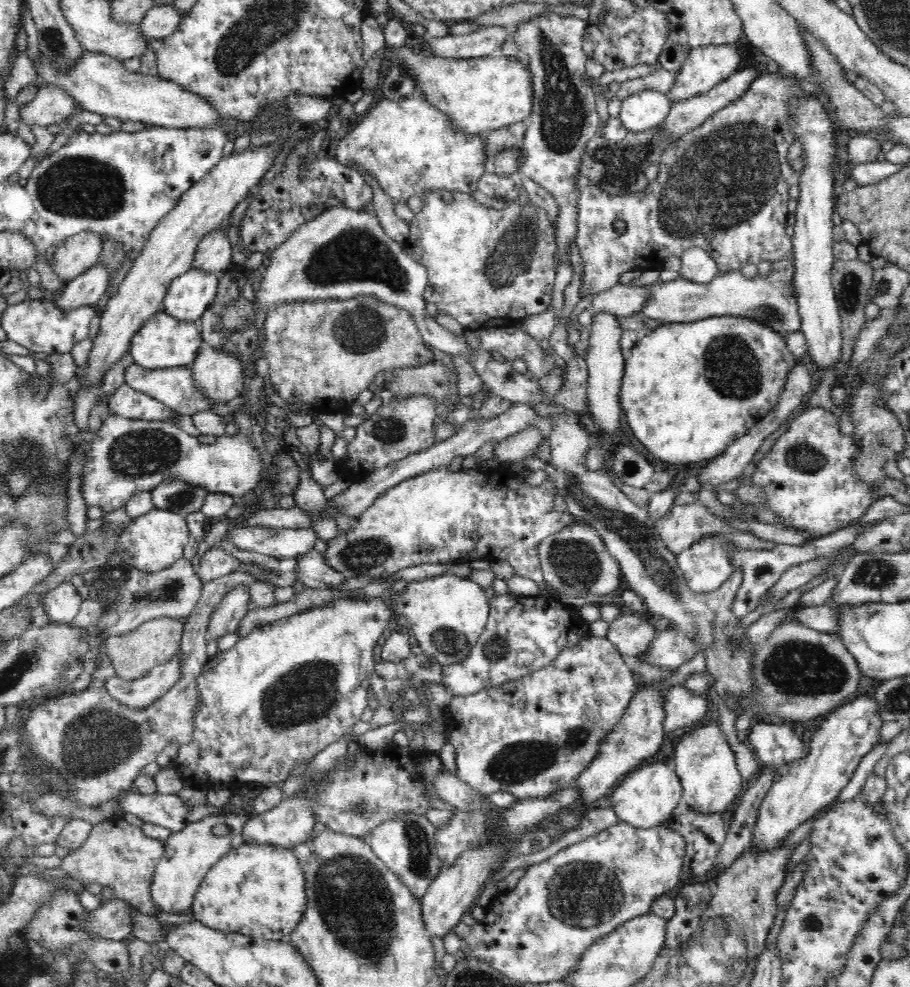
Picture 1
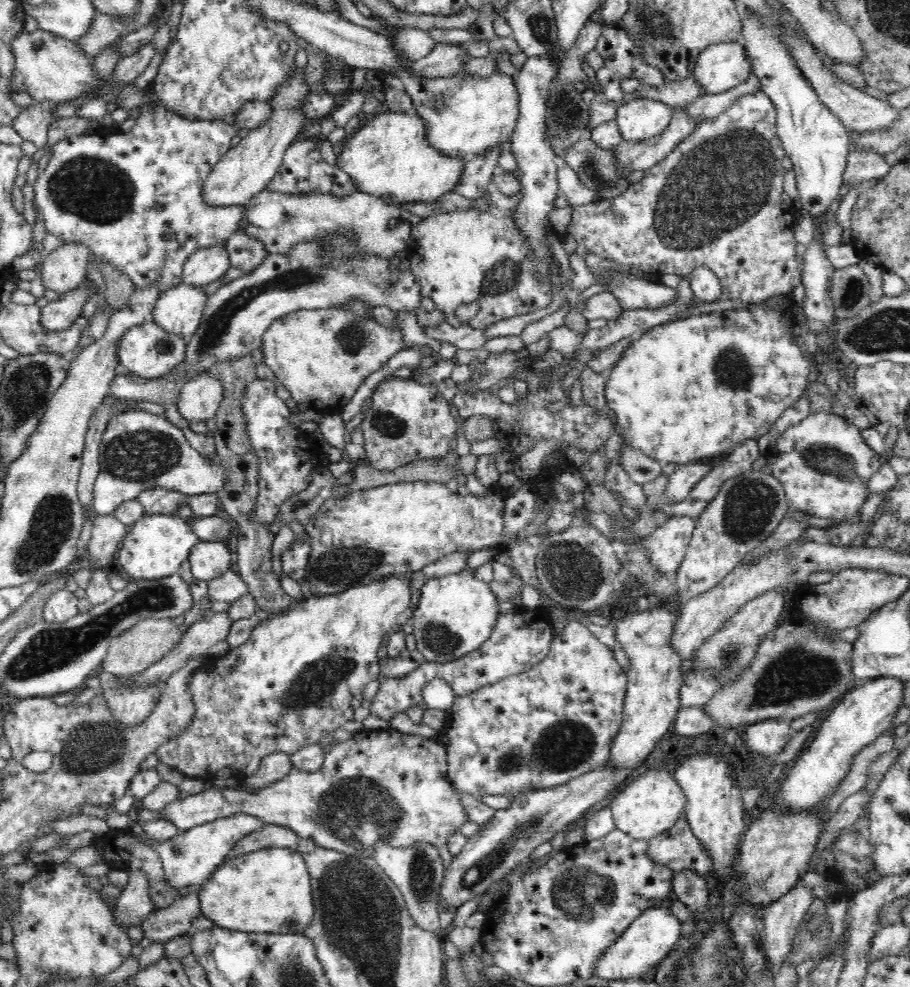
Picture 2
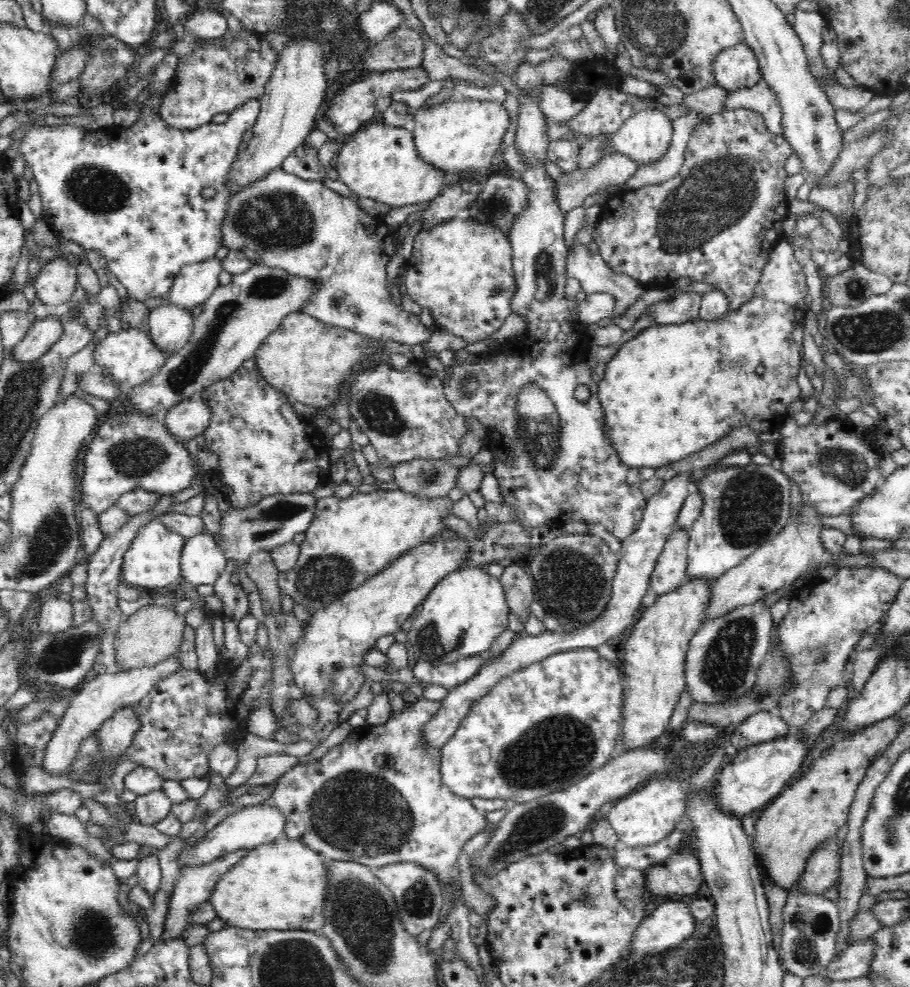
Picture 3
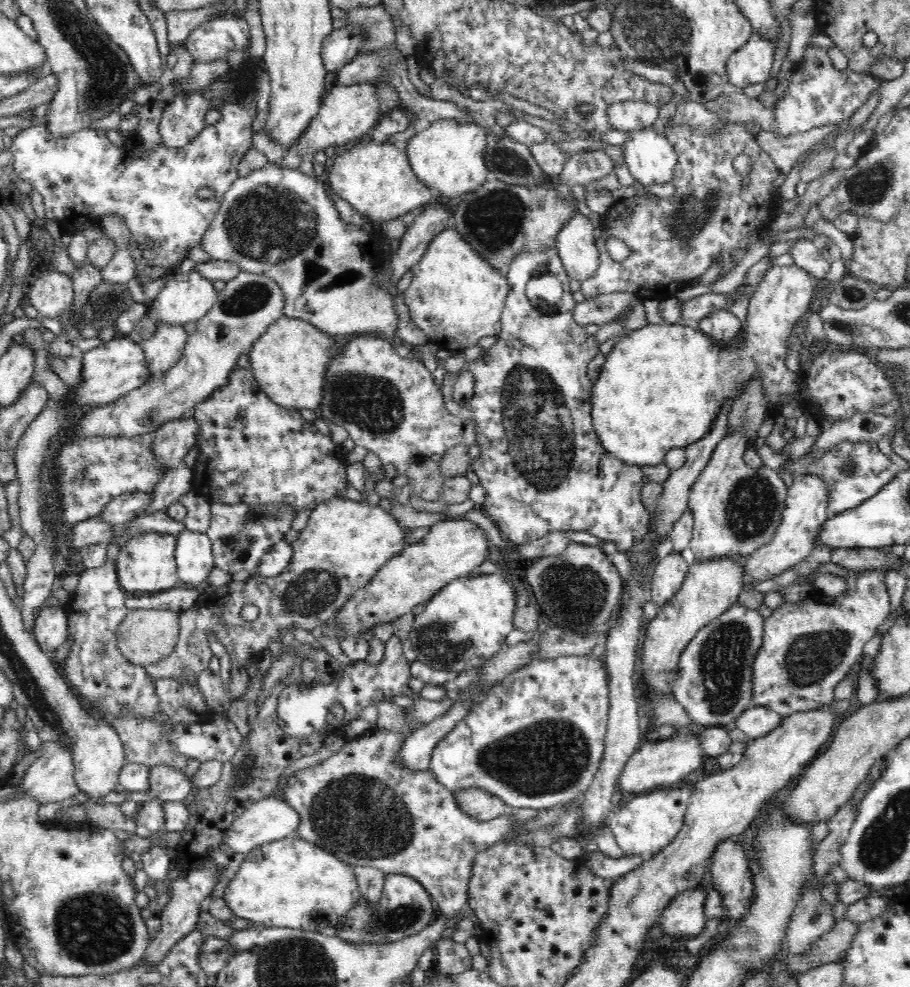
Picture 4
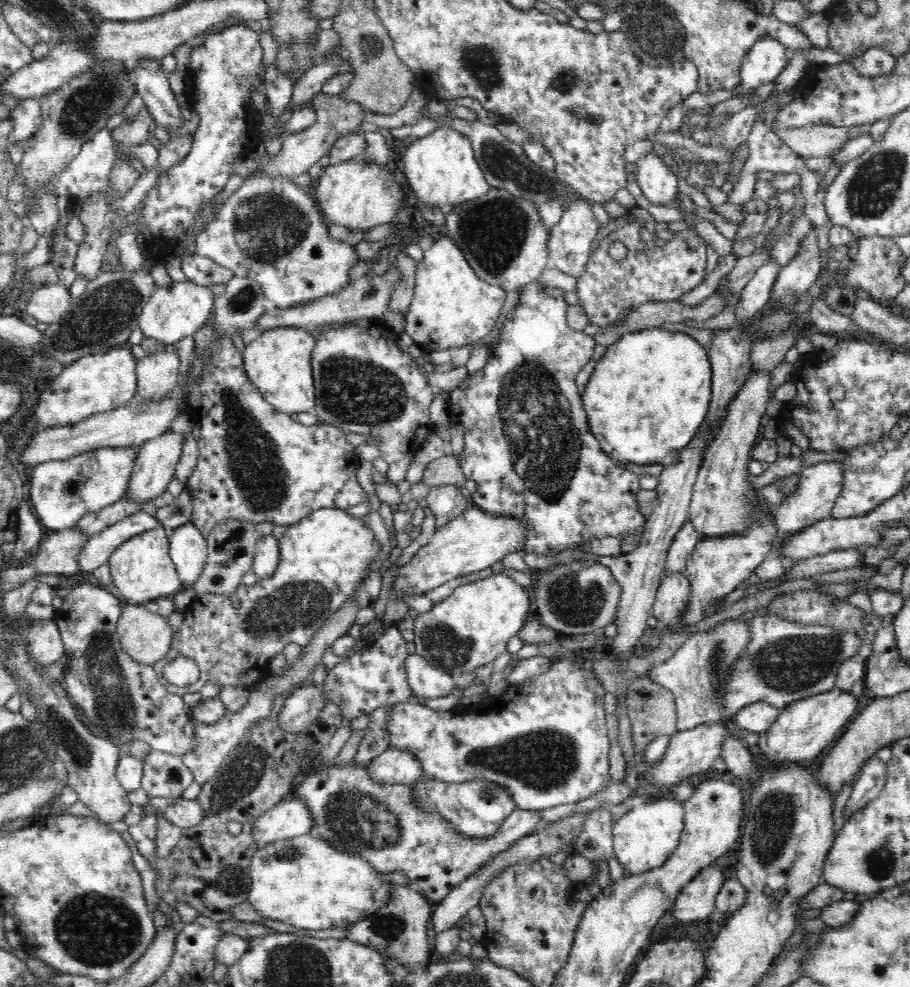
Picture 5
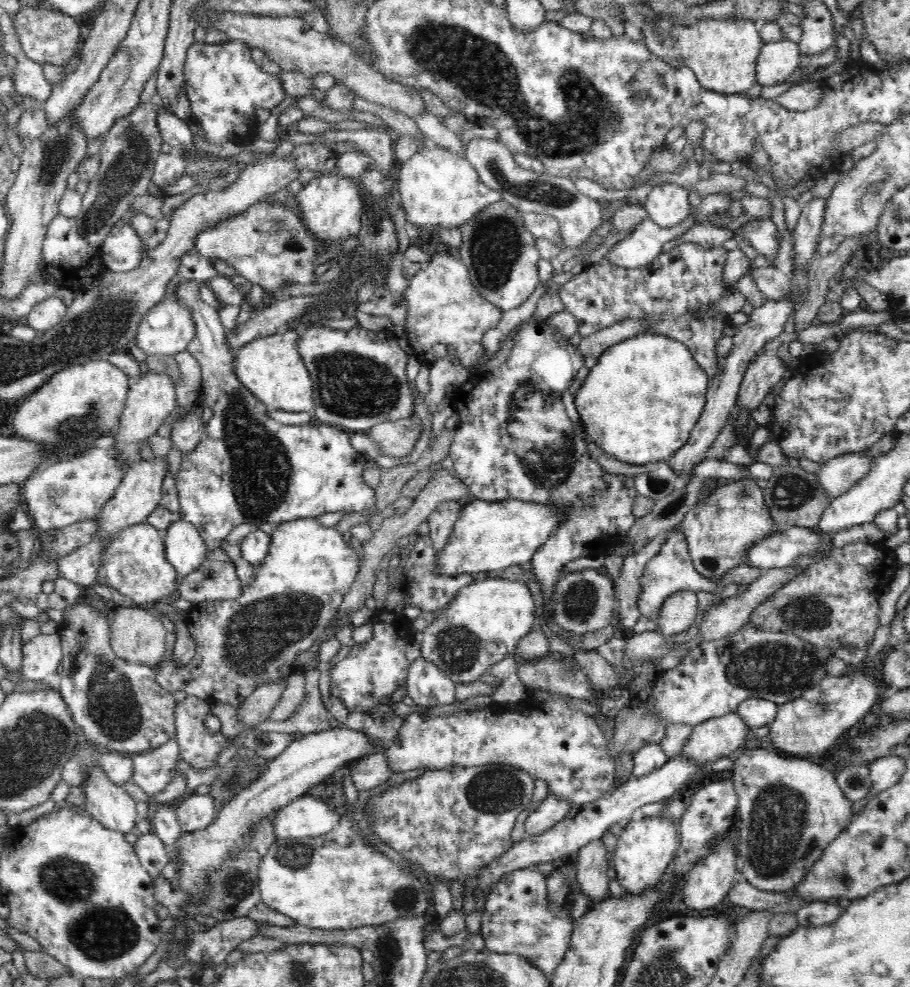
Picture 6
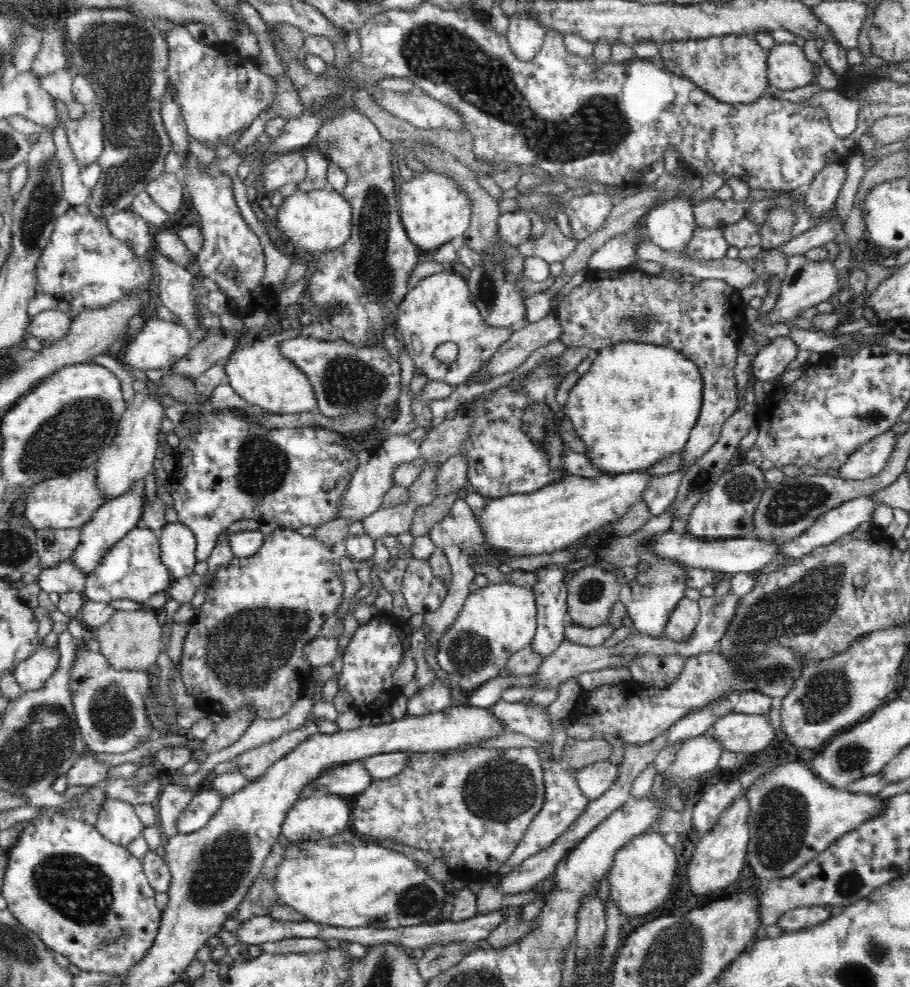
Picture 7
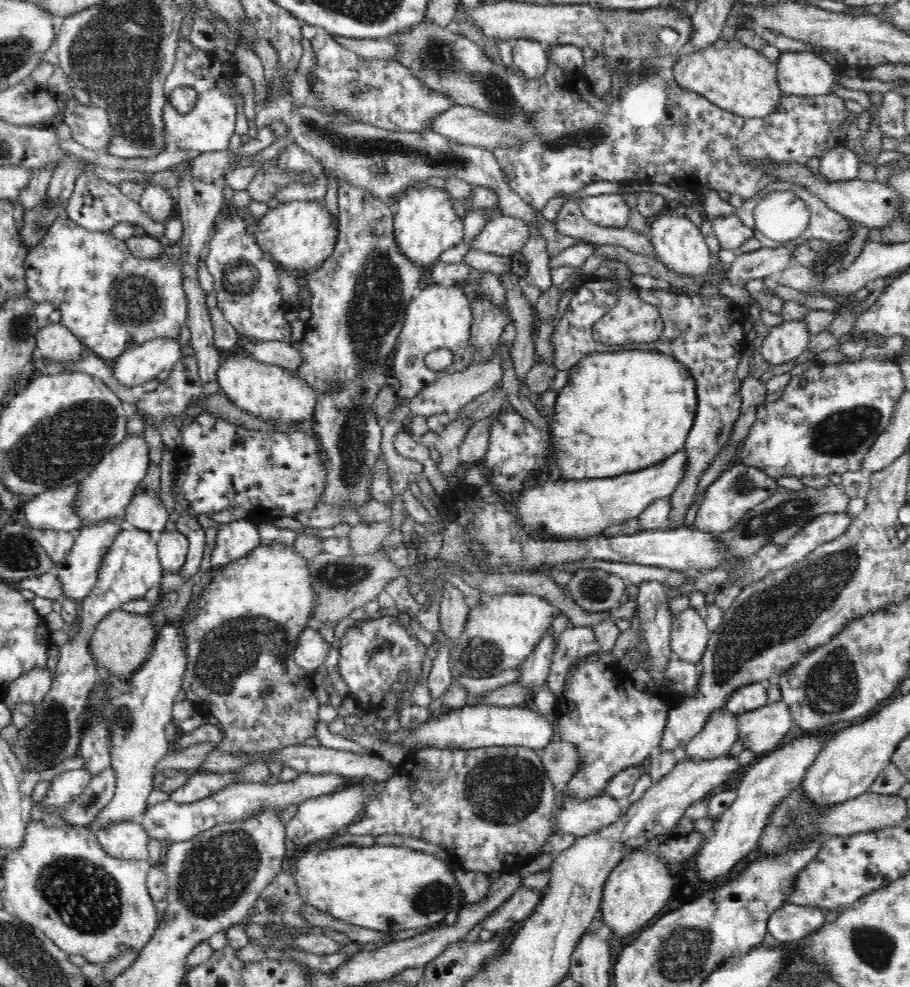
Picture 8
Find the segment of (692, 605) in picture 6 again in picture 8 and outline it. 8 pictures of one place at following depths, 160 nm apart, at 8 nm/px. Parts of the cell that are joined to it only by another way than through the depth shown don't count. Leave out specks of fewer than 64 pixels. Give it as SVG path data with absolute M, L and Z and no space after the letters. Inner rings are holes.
M689 607L673 619L671 651L678 659L700 666L708 641L709 630L699 611Z

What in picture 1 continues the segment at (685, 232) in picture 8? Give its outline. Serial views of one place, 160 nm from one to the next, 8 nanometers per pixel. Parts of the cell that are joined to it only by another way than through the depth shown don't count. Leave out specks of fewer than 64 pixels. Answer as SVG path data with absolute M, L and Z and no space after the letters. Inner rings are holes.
M646 89L622 101L619 120L633 133L658 129L671 112L671 100L660 91Z

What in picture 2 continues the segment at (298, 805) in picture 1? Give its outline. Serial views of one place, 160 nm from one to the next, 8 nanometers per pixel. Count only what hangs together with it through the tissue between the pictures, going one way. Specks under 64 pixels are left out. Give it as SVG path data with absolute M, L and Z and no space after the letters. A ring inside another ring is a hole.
M267 824L259 831L253 832L242 838L242 840L239 840L220 865L231 861L238 855L248 854L252 851L262 850L268 847L297 849L298 844L298 835L292 829L280 827L280 825L276 824Z

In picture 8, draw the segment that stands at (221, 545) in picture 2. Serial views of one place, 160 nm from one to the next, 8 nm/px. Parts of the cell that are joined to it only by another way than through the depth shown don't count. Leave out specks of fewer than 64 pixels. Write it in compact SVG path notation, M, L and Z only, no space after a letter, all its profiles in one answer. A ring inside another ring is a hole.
M179 531L163 532L157 542L159 559L164 571L177 572L184 566L188 552L188 540Z

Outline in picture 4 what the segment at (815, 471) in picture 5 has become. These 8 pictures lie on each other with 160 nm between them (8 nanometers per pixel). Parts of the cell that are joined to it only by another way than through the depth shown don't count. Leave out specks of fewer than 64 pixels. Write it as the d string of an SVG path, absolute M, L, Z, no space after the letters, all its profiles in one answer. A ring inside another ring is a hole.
M818 474L800 475L800 479L794 480L793 484L787 488L787 498L785 501L785 507L782 514L781 524L775 531L772 541L763 544L755 553L749 555L748 560L745 562L743 570L743 582L760 582L760 580L766 580L766 578L772 578L772 576L778 576L782 574L786 568L792 568L794 564L802 562L804 558L810 556L810 552L813 552L814 541L819 536L820 528L824 525L824 522L828 520L828 500L830 493L828 493L828 487L824 483L824 479Z

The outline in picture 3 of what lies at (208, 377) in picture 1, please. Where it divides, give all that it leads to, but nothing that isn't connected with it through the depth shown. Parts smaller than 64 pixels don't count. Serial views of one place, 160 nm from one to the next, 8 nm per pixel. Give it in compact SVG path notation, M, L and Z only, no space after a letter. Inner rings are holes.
M195 397L173 406L161 416L168 433L184 445L188 440L195 439L209 427L210 407L204 399Z

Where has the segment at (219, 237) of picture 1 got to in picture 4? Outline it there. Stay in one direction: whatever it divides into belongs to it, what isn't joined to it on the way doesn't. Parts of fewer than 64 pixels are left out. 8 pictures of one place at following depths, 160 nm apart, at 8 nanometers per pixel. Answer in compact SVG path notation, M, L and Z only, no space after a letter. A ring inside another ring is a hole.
M189 271L186 274L176 273L147 306L145 316L157 327L162 325L184 326L188 323L196 323L214 306L218 293L212 287L212 281L202 277L196 271Z

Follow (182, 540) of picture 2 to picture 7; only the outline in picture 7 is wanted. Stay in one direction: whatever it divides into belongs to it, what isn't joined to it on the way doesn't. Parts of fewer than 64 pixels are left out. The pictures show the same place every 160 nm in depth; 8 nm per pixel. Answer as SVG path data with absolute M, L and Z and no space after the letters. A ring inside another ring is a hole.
M135 527L111 546L100 564L87 574L83 592L88 602L105 606L110 606L116 600L132 600L145 606L153 594L170 588L172 581L172 576L160 558L158 536L150 528Z

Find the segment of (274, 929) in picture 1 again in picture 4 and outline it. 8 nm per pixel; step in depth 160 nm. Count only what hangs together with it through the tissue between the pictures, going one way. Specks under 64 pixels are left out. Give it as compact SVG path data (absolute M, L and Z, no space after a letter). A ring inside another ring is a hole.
M297 832L251 850L226 892L224 899L233 914L255 922L258 927L302 928L318 933L332 931L338 920L362 899L354 866L348 866L331 852L300 838Z

